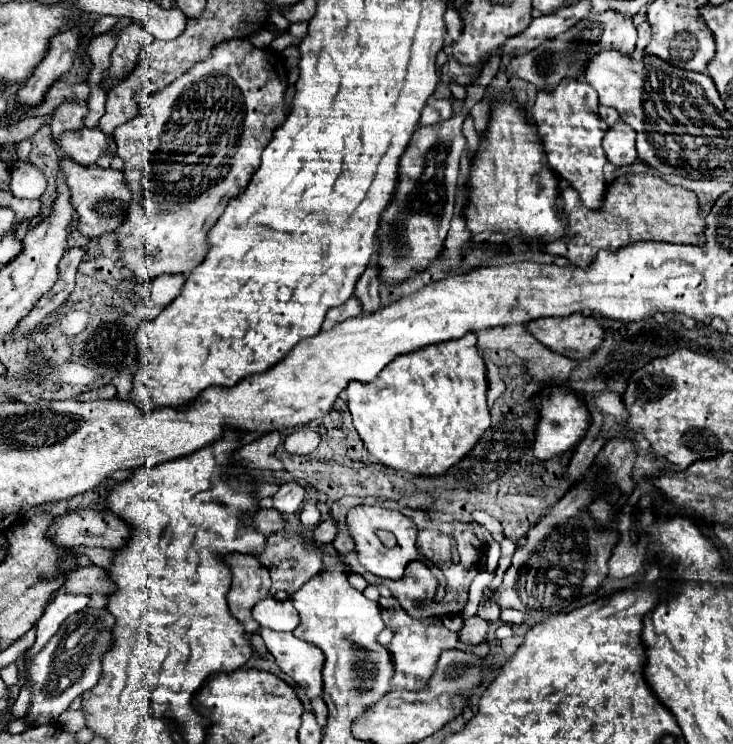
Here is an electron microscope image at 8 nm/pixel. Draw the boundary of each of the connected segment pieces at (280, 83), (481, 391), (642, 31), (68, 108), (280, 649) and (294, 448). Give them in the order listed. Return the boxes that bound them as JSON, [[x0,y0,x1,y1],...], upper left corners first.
[[114,38,290,284],[346,332,490,476],[636,22,652,52],[52,100,86,136],[260,628,324,696],[284,428,320,454]]

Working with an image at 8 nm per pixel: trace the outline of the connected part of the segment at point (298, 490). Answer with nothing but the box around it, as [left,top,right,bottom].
[274,482,304,514]

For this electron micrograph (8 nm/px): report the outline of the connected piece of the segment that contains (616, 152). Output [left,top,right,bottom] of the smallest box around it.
[602,120,636,166]

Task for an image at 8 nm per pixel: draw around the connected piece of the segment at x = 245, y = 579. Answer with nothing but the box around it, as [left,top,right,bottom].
[228,554,270,622]

